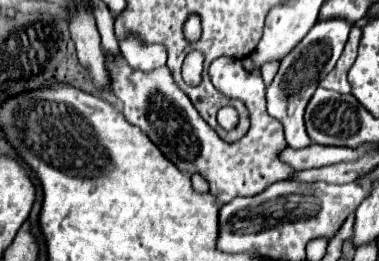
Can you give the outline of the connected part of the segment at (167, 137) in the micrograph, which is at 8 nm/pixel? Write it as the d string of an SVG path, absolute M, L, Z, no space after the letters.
M224 56L210 64L210 80L214 82L214 88L224 96L244 102L250 112L250 130L238 142L224 142L208 122L200 118L188 96L174 84L166 66L142 72L130 68L120 58L114 58L108 62L108 70L112 90L122 100L124 118L138 126L160 148L160 152L178 166L178 170L188 176L194 172L202 174L210 184L210 194L214 194L220 204L226 204L236 196L254 196L270 184L294 174L294 170L278 158L278 152L286 148L284 126L266 112L264 82L258 74L250 74L238 58Z

